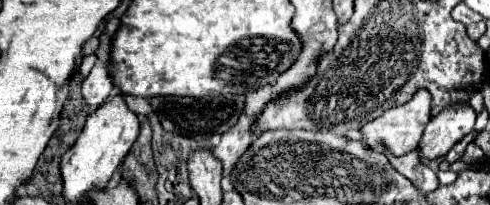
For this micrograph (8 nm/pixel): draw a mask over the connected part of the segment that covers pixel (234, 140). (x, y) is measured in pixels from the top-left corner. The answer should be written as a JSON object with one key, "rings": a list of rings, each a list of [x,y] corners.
{"rings":[[[242,114],[242,118],[238,118],[238,122],[226,134],[222,134],[222,142],[212,150],[212,154],[224,166],[224,176],[232,174],[236,162],[252,144],[252,140],[254,140],[254,136],[250,134],[252,122],[254,122],[254,116]]]}

